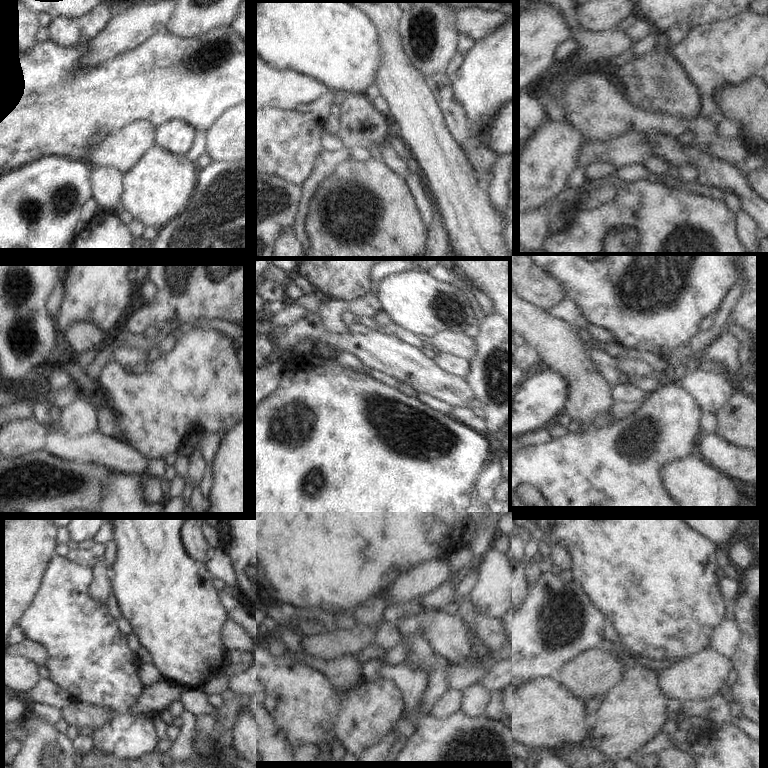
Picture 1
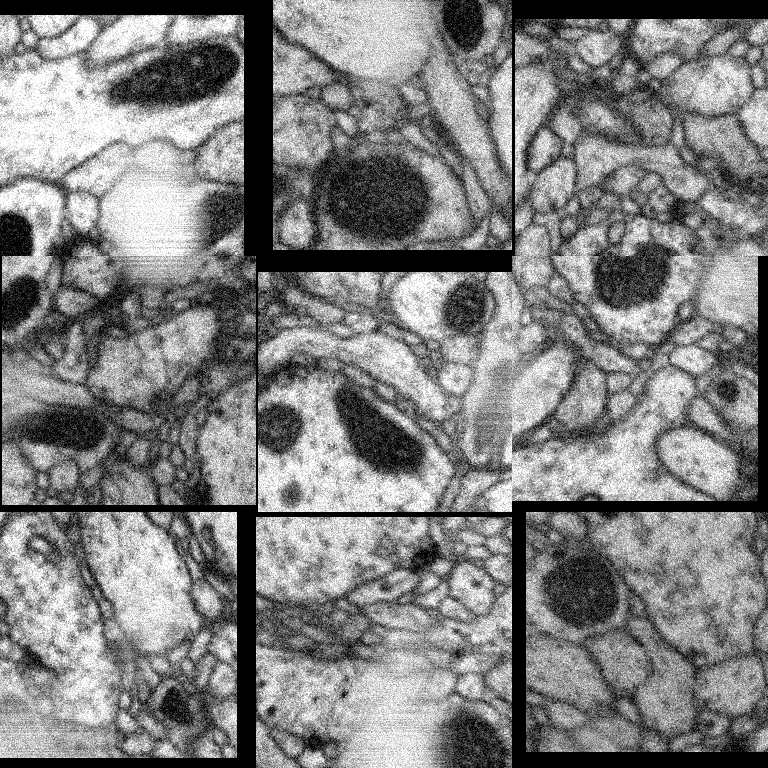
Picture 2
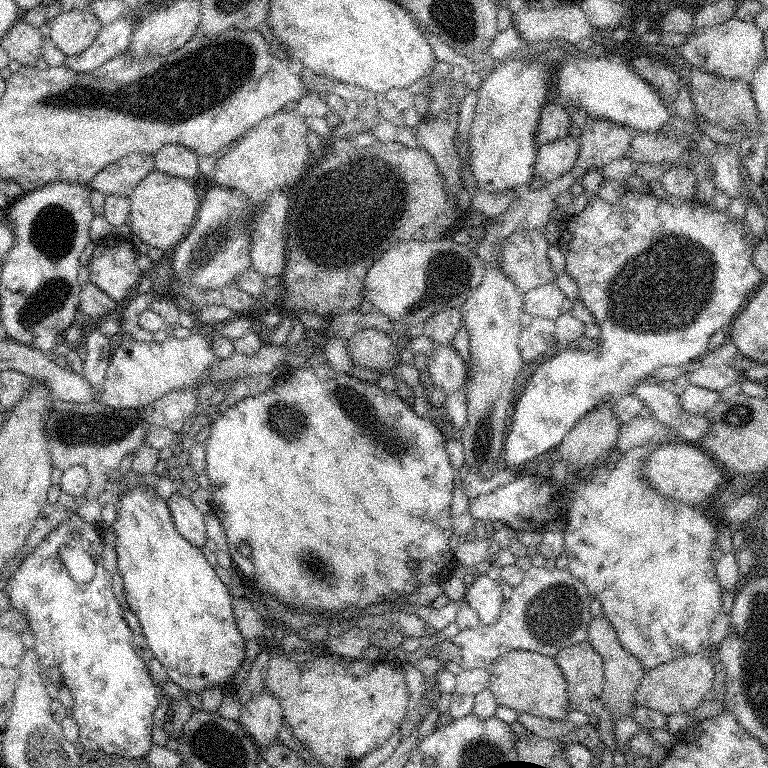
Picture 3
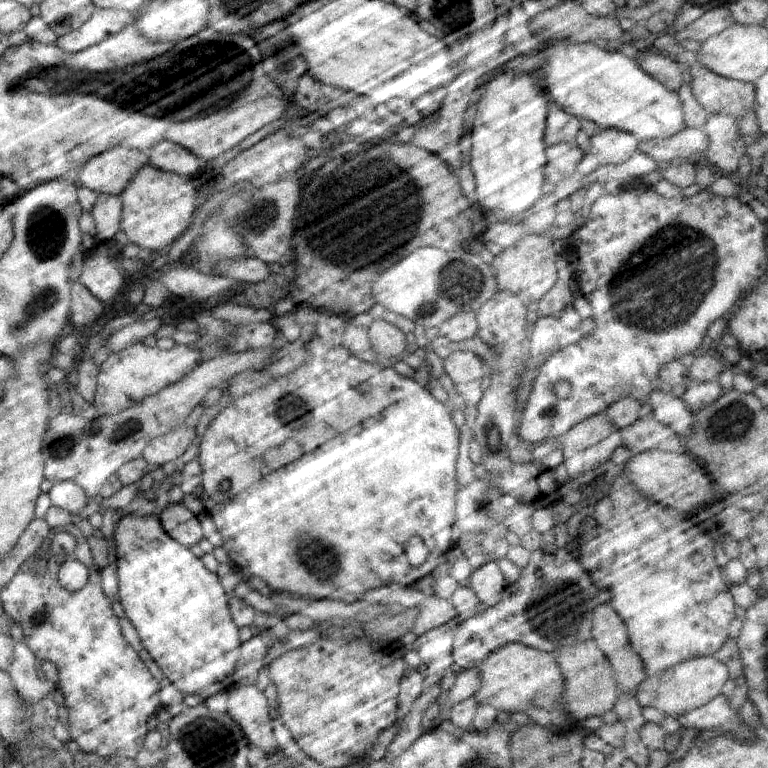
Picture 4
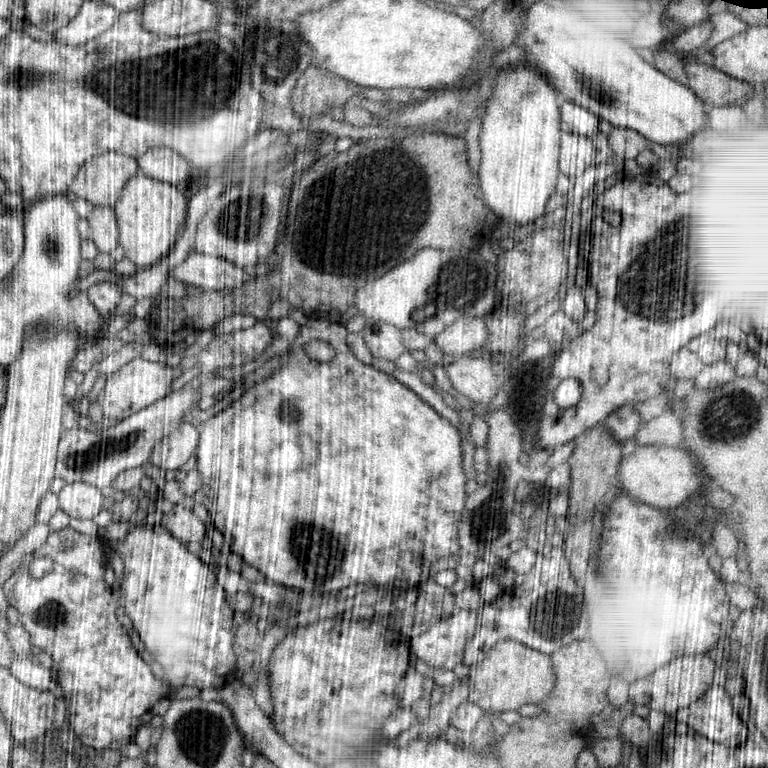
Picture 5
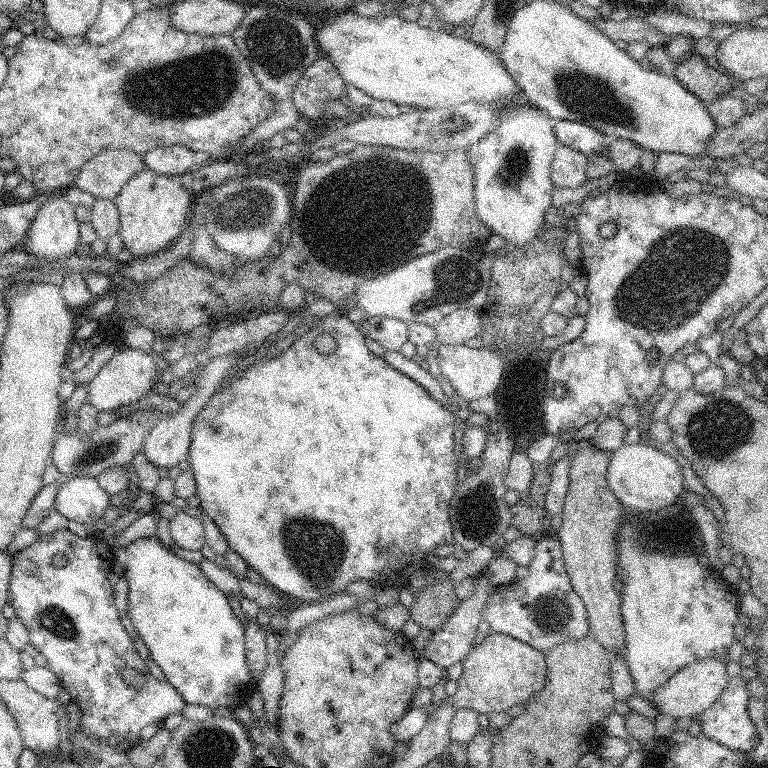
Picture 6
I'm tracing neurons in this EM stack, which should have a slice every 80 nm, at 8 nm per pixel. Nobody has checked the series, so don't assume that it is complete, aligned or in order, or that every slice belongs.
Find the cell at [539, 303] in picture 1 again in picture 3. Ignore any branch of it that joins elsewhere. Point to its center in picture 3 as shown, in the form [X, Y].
[522, 255]

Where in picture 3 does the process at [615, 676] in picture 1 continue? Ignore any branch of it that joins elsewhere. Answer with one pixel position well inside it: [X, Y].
[583, 667]

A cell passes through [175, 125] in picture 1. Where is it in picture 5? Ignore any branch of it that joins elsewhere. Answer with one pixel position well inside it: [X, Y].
[165, 165]

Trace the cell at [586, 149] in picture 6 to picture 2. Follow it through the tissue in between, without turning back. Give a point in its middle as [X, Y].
[545, 146]

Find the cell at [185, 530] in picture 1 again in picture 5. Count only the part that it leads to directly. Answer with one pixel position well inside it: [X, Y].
[180, 522]

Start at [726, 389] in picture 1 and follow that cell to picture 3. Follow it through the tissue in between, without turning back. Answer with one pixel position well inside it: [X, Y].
[715, 379]

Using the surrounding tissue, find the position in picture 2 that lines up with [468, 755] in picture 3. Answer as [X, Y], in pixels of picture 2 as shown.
[447, 741]

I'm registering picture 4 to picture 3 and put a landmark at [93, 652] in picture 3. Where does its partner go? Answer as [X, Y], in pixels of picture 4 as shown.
[87, 653]

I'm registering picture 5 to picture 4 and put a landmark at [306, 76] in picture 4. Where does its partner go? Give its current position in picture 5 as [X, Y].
[303, 75]

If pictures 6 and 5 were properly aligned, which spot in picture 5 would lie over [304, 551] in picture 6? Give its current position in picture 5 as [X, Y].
[303, 548]

